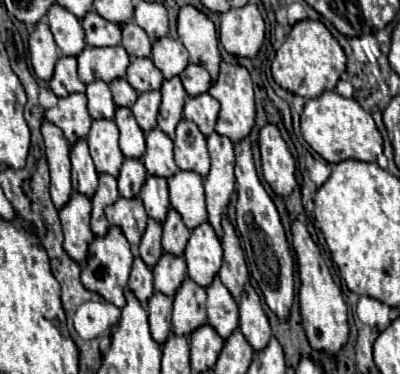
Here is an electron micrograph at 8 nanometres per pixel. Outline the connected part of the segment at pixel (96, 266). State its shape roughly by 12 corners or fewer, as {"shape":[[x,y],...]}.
{"shape":[[122,232],[94,238],[82,284],[122,308],[134,254]]}

